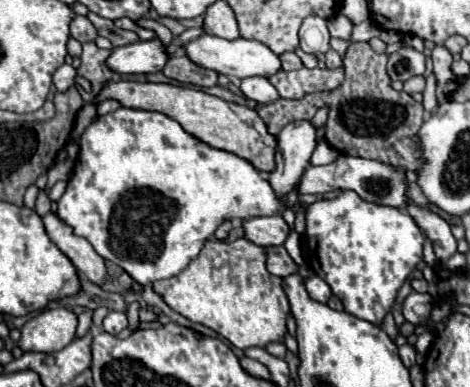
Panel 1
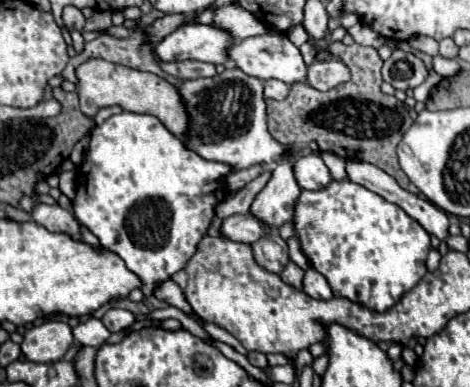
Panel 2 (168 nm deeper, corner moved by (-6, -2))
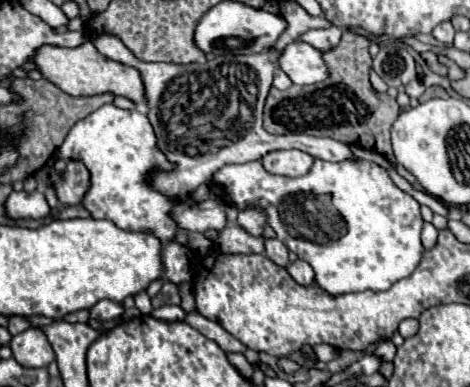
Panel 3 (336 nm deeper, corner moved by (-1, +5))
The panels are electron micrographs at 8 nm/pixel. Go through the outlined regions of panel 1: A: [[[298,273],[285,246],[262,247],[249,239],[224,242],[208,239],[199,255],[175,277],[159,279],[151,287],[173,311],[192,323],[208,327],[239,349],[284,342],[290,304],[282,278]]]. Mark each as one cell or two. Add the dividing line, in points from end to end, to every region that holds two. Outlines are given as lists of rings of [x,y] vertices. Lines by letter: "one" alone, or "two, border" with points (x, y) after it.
A: two, border (266, 248), (266, 268), (273, 274), (282, 277)

